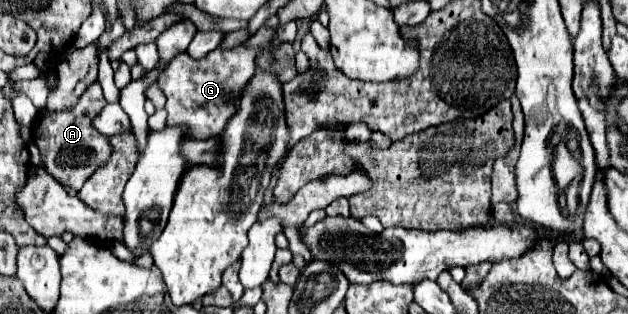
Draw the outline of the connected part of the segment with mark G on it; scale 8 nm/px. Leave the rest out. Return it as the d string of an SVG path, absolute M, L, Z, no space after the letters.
M242 46L234 50L216 48L200 60L194 60L188 54L178 54L158 78L158 86L168 98L166 124L184 124L190 132L190 140L208 140L212 136L218 136L218 132L222 132L226 120L230 118L230 112L234 112L242 88L254 74L256 54L258 52L254 52L254 48Z

